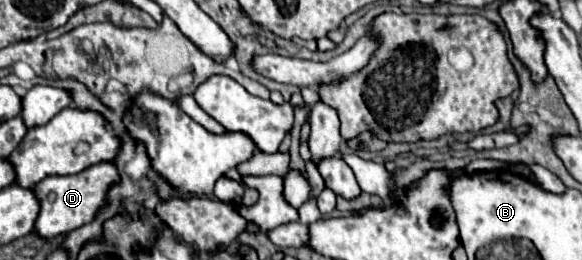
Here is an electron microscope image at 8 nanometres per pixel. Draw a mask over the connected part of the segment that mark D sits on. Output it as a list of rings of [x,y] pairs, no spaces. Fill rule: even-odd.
[[[101,162],[97,166],[89,166],[79,174],[71,174],[71,176],[49,176],[45,180],[41,180],[33,192],[39,200],[39,216],[35,220],[35,228],[33,232],[39,238],[55,238],[61,236],[65,232],[71,232],[87,222],[91,222],[97,214],[97,210],[103,206],[105,202],[105,192],[109,190],[109,186],[113,182],[119,180],[119,172],[111,162]]]

